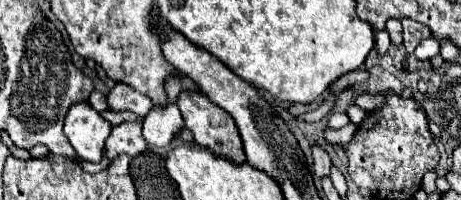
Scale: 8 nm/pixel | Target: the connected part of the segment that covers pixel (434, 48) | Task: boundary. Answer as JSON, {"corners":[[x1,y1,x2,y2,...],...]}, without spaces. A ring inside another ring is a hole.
{"corners":[[426,38,422,40,421,43,417,46,414,54,420,60,430,60,430,58,436,56,440,52,440,44,432,38]]}

